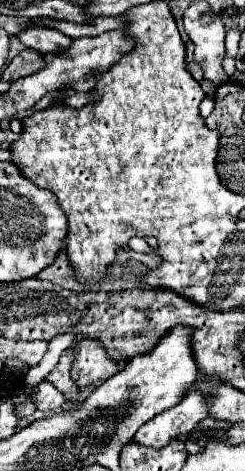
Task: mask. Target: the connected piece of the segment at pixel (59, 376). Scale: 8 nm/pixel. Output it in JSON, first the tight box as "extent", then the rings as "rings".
{"extent":[46,351,78,401],"rings":[[[70,351],[62,353],[60,363],[46,375],[46,379],[50,379],[66,395],[66,401],[76,401],[78,387],[74,387],[74,381],[70,379]]]}

